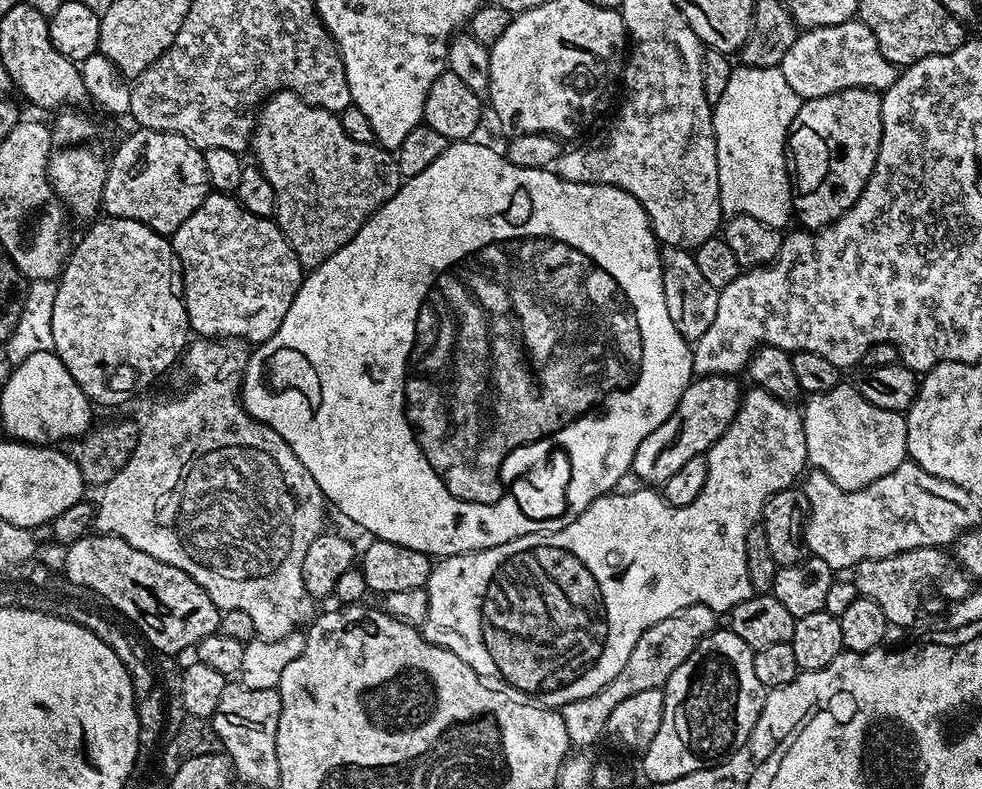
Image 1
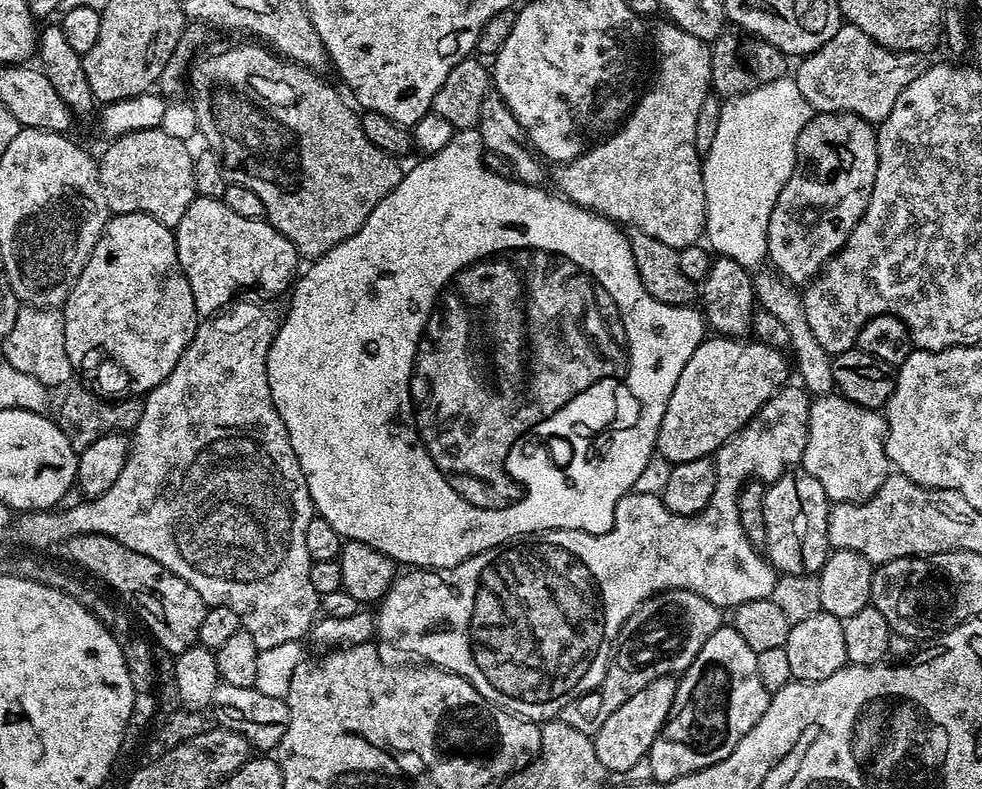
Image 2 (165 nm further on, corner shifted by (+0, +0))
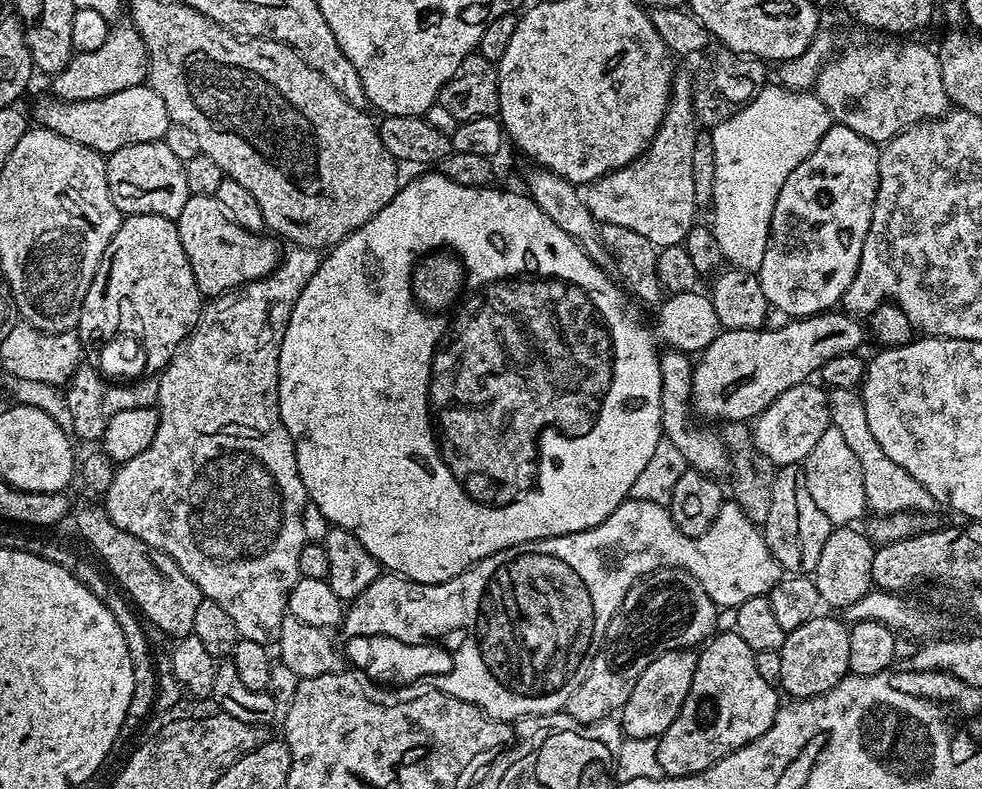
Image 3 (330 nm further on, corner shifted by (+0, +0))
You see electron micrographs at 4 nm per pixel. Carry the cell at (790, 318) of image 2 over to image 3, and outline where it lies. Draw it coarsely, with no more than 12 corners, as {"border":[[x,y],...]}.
{"border":[[827,395],[831,427],[862,466],[876,514],[934,508],[932,495],[870,434],[863,395]]}

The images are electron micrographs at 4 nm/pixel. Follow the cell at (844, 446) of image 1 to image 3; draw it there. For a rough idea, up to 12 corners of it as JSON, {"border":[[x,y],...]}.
{"border":[[831,426],[802,461],[833,526],[868,508],[862,466]]}

